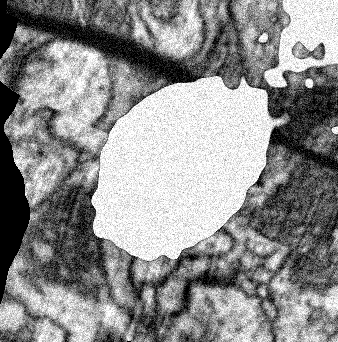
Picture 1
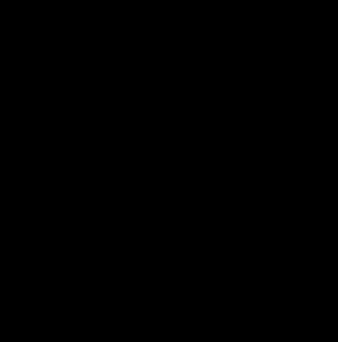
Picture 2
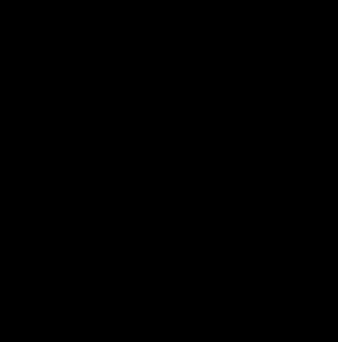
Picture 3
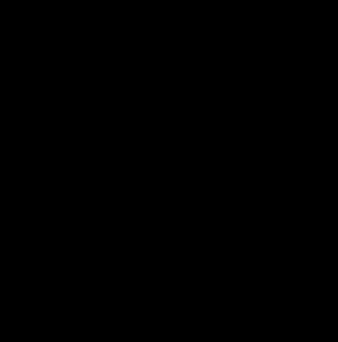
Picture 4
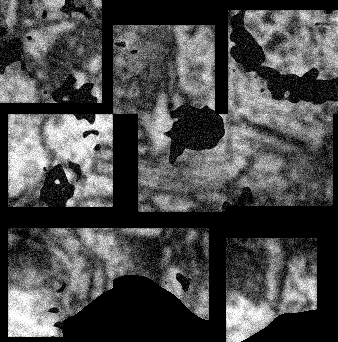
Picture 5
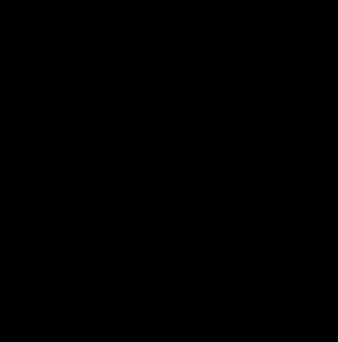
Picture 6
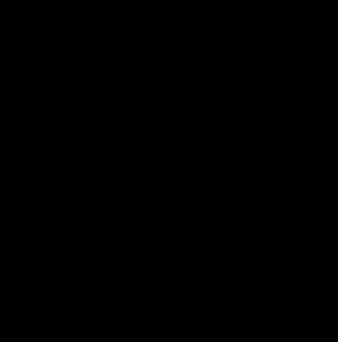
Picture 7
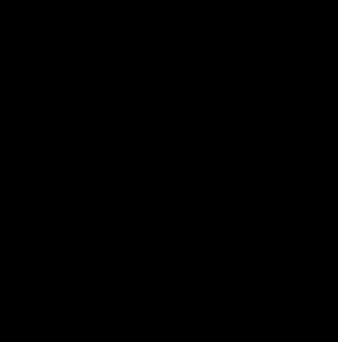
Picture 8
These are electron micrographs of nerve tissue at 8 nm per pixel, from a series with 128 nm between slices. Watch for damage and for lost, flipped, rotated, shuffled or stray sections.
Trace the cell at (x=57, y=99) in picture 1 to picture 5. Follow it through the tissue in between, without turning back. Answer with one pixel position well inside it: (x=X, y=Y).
(x=78, y=134)

